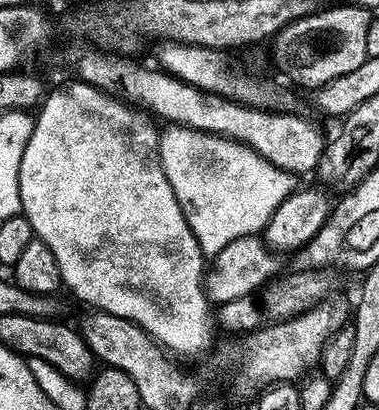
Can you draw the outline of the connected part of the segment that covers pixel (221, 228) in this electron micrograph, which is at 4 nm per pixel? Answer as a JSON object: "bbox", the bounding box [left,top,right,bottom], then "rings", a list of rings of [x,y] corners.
{"bbox":[158,125,296,256],"rings":[[[171,125],[161,131],[158,158],[206,256],[219,254],[232,240],[261,235],[272,212],[296,189],[295,175],[264,160],[250,146],[187,126]]]}

